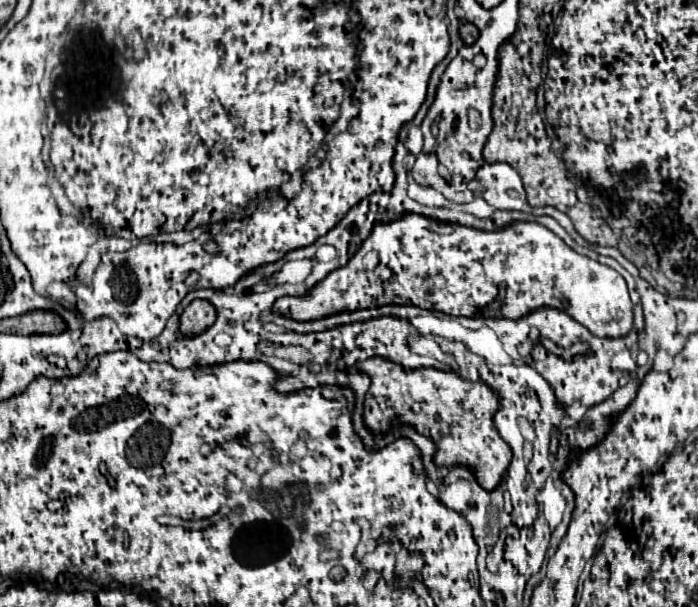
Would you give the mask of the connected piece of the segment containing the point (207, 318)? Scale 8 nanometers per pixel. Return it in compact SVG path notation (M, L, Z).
M193 300L181 314L181 334L199 334L217 318L217 310L207 300Z

